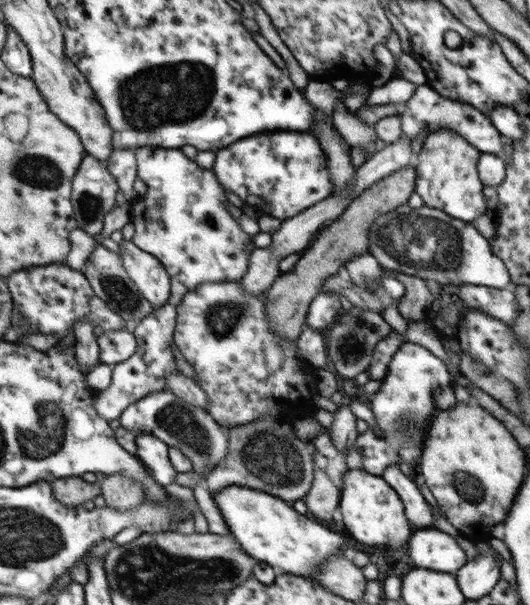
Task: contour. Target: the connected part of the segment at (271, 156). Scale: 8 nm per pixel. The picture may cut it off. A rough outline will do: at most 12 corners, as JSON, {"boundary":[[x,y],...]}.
{"boundary":[[270,131],[215,153],[218,182],[260,215],[333,194],[315,134]]}

